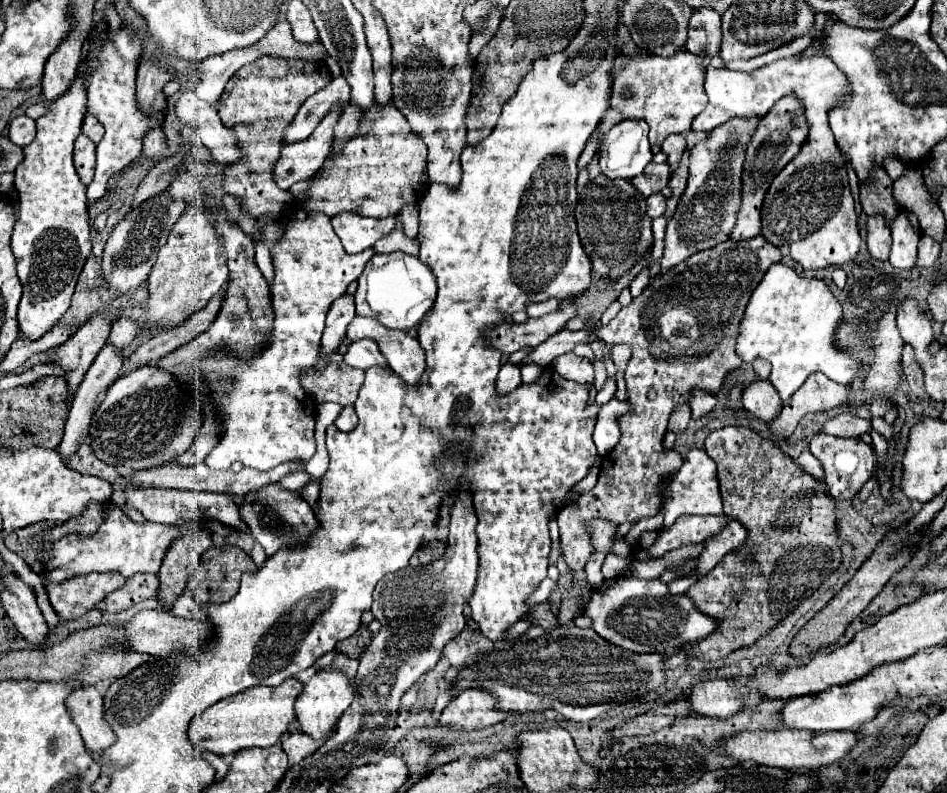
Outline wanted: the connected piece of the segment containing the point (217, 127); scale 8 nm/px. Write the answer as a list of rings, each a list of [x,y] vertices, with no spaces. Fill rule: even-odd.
[[[184,91],[180,95],[176,101],[176,117],[188,127],[196,129],[202,143],[220,163],[232,163],[240,159],[238,139],[232,135],[232,131],[222,127],[216,109],[210,103],[198,99],[194,91]]]

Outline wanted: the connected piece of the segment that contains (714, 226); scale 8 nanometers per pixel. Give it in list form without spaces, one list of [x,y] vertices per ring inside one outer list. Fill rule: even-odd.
[[[730,119],[730,123],[710,131],[708,137],[690,151],[688,187],[674,217],[666,225],[664,255],[660,261],[662,271],[668,271],[686,257],[710,249],[730,237],[736,223],[738,203],[742,201],[742,159],[746,155],[746,143],[750,143],[758,123],[760,119]]]

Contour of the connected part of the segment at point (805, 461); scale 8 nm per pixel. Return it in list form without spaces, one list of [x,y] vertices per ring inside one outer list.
[[[804,449],[802,453],[800,453],[800,457],[798,457],[798,463],[806,469],[806,471],[810,471],[814,477],[824,477],[824,471],[822,471],[822,465],[814,459],[814,455],[808,451],[808,449]]]

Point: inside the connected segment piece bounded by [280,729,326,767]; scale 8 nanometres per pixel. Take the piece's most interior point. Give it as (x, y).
(298, 745)

